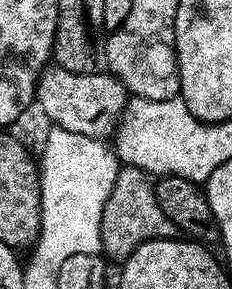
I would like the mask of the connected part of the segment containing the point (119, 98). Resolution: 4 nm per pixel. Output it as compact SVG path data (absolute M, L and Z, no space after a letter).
M48 66L41 71L36 82L35 103L52 119L57 128L74 130L90 138L104 140L116 132L124 115L126 89L122 81L104 70L74 74L65 68Z

